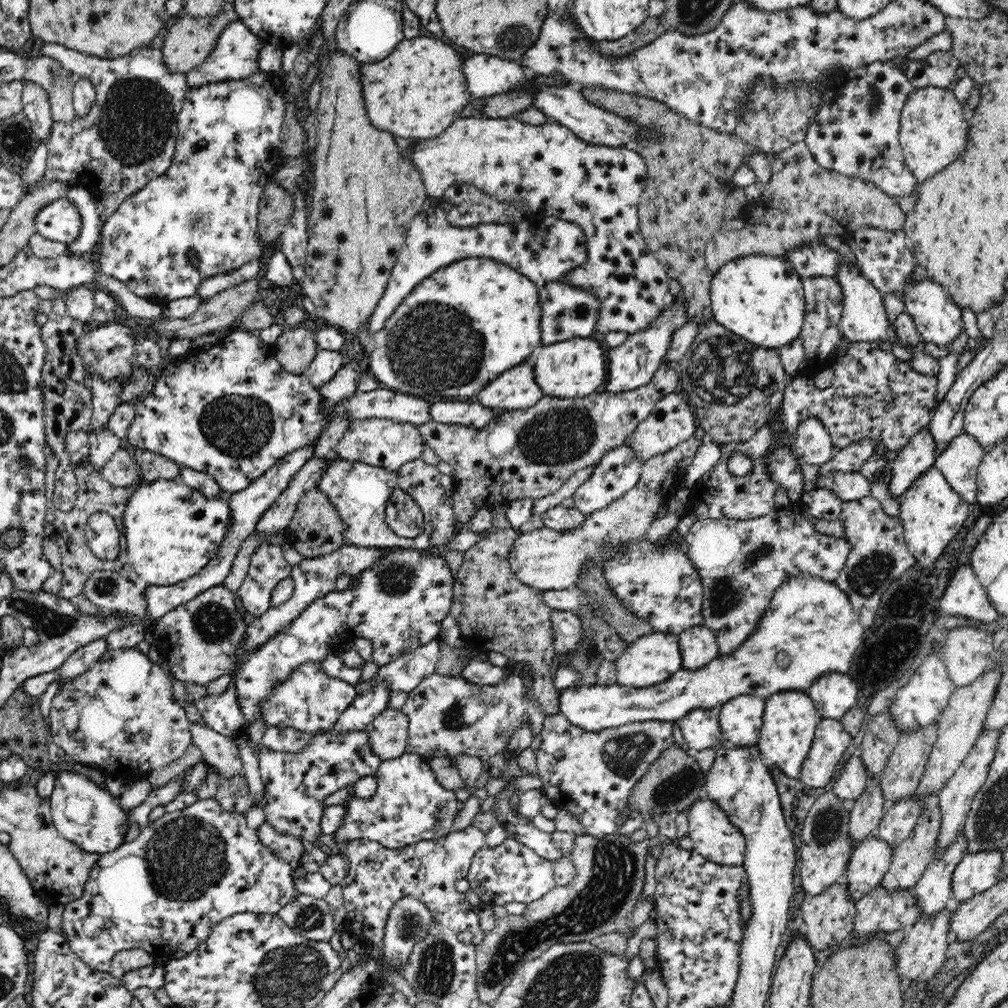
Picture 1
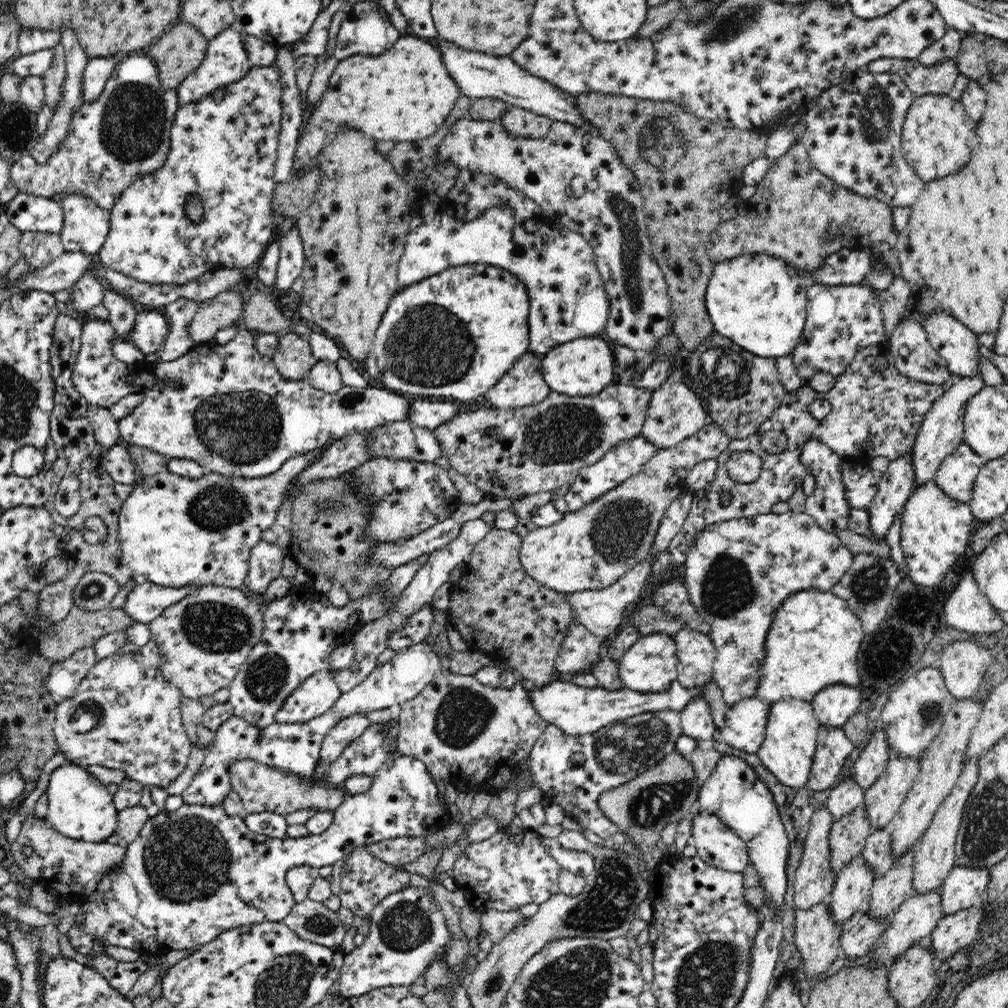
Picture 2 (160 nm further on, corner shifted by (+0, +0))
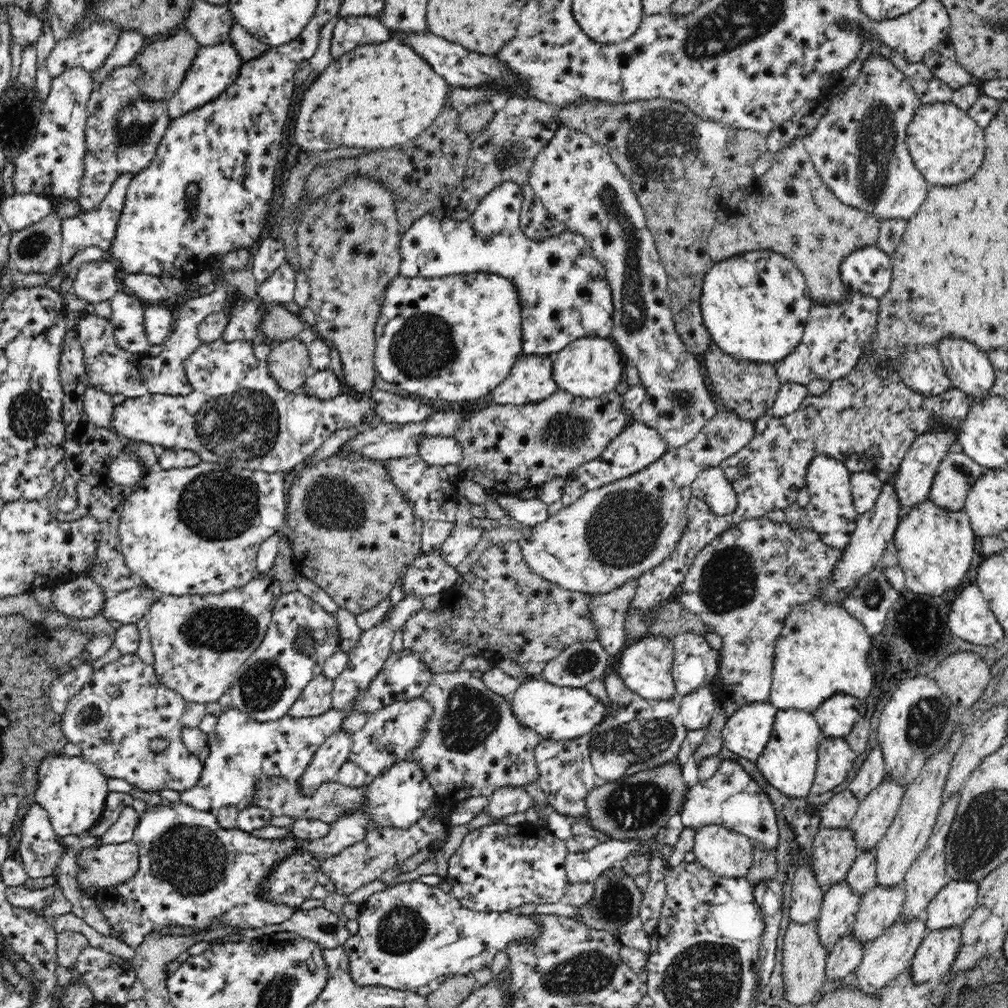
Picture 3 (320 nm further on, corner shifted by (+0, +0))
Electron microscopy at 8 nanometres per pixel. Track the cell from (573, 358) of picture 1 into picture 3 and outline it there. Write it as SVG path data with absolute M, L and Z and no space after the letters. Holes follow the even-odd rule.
M584 337L573 340L566 348L553 355L554 381L558 389L574 397L596 399L610 394L624 382L624 356L619 348L606 337Z

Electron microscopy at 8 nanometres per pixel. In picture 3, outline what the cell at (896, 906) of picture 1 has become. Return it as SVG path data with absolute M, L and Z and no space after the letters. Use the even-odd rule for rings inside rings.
M848 934L835 942L827 954L824 966L824 978L827 982L842 980L850 973L854 973L862 960L864 949L854 937Z

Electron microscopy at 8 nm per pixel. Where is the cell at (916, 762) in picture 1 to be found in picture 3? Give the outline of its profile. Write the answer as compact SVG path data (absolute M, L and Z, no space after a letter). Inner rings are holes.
M886 778L864 800L846 829L852 831L858 852L871 852L889 829L905 792L902 785Z

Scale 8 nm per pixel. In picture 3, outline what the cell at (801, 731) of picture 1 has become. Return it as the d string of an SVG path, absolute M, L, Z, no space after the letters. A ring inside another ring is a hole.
M779 710L776 713L771 739L758 757L757 767L768 784L790 798L804 798L810 794L817 769L820 741L826 738L816 717L801 710Z

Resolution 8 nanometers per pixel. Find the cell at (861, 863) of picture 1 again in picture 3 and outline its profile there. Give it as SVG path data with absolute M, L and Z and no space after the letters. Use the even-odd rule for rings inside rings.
M845 881L840 884L834 884L834 886L825 890L821 911L817 919L816 932L818 933L820 943L822 943L822 946L826 947L826 950L830 950L835 942L838 942L849 934L853 923L856 921L855 914L859 910L859 902L860 895L854 893Z

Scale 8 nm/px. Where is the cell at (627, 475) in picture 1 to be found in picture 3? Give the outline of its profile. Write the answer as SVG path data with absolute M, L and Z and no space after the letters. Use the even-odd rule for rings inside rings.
M638 418L628 422L626 428L616 436L615 440L608 444L608 447L600 456L581 464L567 475L567 484L564 485L561 496L563 507L574 504L585 492L596 490L604 484L610 484L610 482L644 470L650 464L655 463L656 460L660 460L670 449L668 443L664 441L660 433L656 432L655 428L650 428Z

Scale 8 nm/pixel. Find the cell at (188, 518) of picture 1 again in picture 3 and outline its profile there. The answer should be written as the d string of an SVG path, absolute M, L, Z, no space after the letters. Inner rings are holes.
M200 461L190 468L151 469L128 497L121 513L119 537L127 567L148 586L166 595L219 595L243 587L257 572L260 545L285 526L287 496L283 473L254 471Z

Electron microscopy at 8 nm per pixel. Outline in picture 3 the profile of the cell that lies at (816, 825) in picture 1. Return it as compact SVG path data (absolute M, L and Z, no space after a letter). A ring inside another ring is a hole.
M806 862L806 865L807 867L798 868L792 882L792 892L788 896L788 899L791 900L790 923L800 926L817 922L825 892L812 875L810 862Z

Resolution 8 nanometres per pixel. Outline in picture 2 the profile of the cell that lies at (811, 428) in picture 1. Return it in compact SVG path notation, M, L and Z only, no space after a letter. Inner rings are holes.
M812 440L806 446L799 458L801 463L806 467L807 474L813 478L812 494L806 497L805 512L808 514L822 530L835 534L848 529L850 524L850 510L846 493L845 484L843 483L843 458L835 454L826 444L818 440Z

